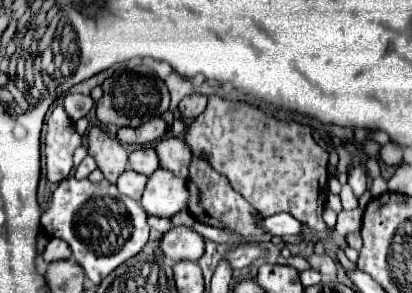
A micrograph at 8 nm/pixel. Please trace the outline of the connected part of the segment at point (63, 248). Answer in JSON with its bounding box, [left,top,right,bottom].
[43,238,71,262]

